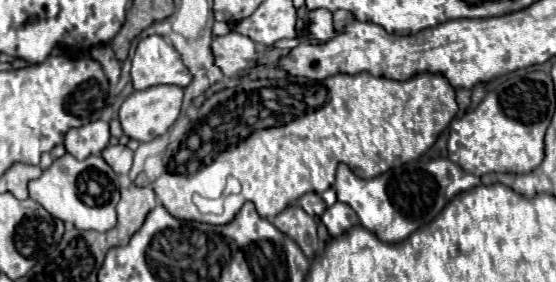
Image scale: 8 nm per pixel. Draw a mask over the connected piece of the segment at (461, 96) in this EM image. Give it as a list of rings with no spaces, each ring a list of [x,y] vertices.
[[[464,88],[456,90],[456,101],[458,102],[459,107],[456,118],[459,118],[464,115],[471,101],[471,94],[472,94],[471,90],[467,90]]]

